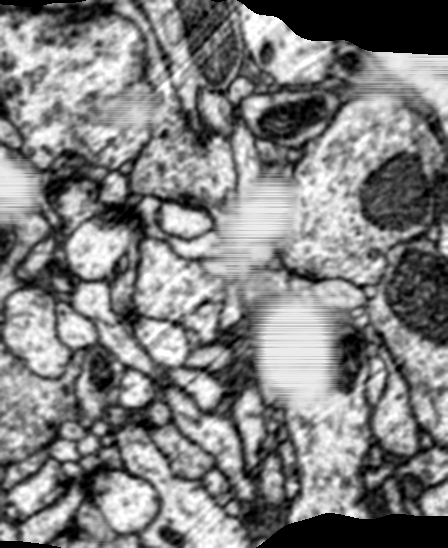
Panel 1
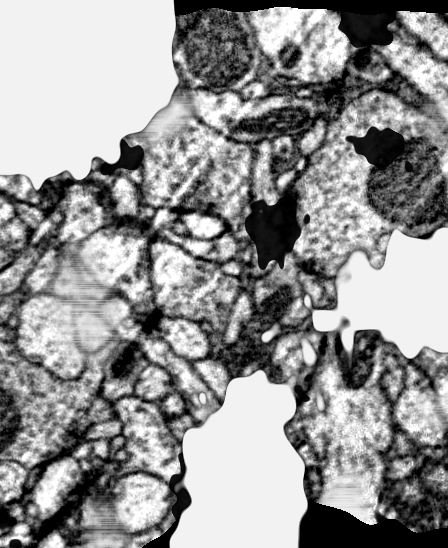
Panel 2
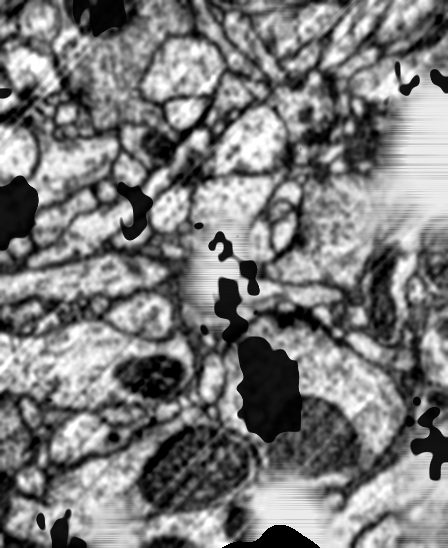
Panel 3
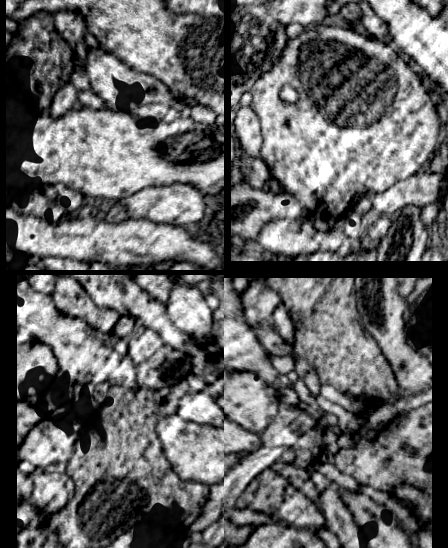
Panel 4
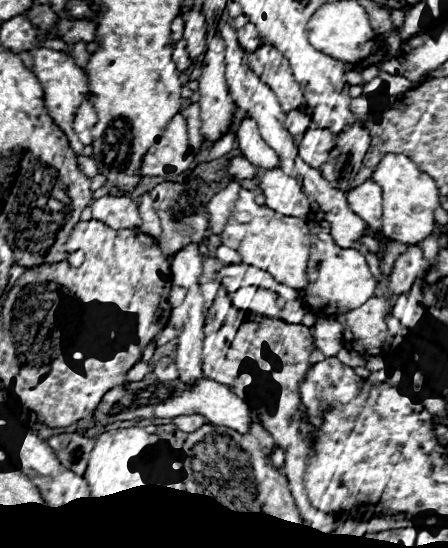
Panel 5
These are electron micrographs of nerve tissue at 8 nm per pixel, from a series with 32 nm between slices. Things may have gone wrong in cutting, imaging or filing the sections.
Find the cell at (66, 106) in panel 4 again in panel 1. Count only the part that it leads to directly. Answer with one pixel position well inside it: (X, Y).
(374, 480)

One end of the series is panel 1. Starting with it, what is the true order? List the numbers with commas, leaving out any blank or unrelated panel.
1, 5, 2, 3, 4

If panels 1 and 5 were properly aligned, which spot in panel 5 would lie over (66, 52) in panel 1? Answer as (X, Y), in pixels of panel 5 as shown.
(371, 477)

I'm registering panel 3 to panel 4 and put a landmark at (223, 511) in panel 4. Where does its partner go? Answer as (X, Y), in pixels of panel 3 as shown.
(207, 3)

